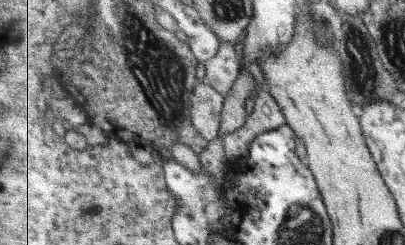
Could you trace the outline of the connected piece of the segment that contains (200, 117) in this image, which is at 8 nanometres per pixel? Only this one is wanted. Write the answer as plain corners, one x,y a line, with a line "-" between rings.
205,80
197,83
193,90
191,119
208,140
219,137
225,100
226,97

